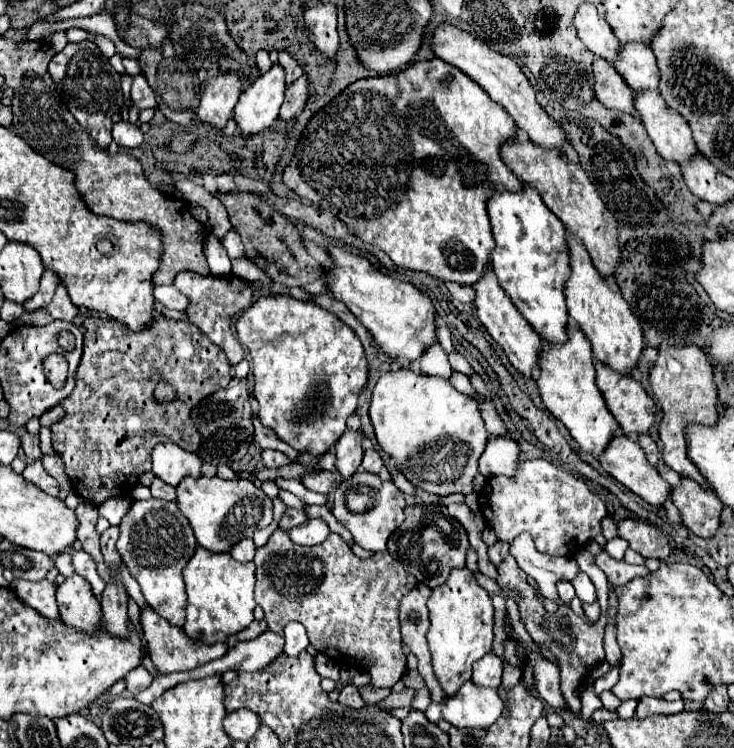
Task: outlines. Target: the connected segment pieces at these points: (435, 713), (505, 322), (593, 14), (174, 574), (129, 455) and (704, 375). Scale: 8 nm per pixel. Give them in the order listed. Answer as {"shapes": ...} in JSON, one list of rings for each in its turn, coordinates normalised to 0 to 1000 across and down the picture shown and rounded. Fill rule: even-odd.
{"shapes":[[[[635,912],[621,933],[610,933],[605,944],[583,944],[578,957],[586,965],[599,960],[610,963],[621,973],[665,976],[684,955],[687,939],[676,920],[654,920],[646,912]]],[[[665,350],[662,364],[654,369],[654,377],[643,380],[649,398],[646,398],[646,412],[649,412],[649,422],[651,428],[662,436],[665,447],[684,463],[684,468],[689,471],[692,481],[698,484],[698,489],[714,500],[717,505],[725,505],[725,495],[733,487],[733,473],[736,473],[736,449],[725,441],[725,436],[706,420],[703,409],[698,406],[698,401],[692,398],[692,393],[681,385],[676,366],[670,364],[670,356]]],[[[809,5],[787,8],[787,13],[782,19],[782,37],[787,43],[787,51],[798,59],[801,67],[807,67],[812,75],[834,83],[845,56],[834,45],[834,37],[828,35],[826,24],[817,19],[817,13]]],[[[213,666],[180,671],[174,687],[163,698],[163,719],[158,725],[158,733],[177,770],[191,781],[202,810],[232,834],[248,840],[253,818],[248,762],[264,743],[267,719],[259,698],[240,682],[240,674],[218,671]]],[[[213,422],[207,436],[180,444],[163,430],[117,425],[114,441],[114,473],[104,497],[104,521],[90,532],[84,545],[90,556],[71,567],[71,596],[76,607],[87,615],[87,628],[98,644],[98,652],[117,671],[136,676],[142,668],[155,663],[169,663],[185,650],[188,636],[207,626],[204,604],[218,591],[240,591],[256,604],[267,604],[272,594],[272,580],[262,570],[256,548],[281,532],[283,527],[308,519],[316,508],[311,481],[305,471],[281,452],[278,444],[267,441],[256,428],[232,428],[226,422]],[[215,511],[229,511],[240,519],[243,535],[232,540],[215,540],[210,535],[210,519]]],[[[905,457],[896,465],[896,481],[886,489],[883,508],[896,535],[896,543],[902,548],[902,561],[896,570],[896,583],[902,588],[902,615],[926,636],[937,636],[954,644],[956,650],[965,650],[956,634],[935,610],[935,586],[932,586],[932,572],[937,570],[937,564],[954,564],[967,570],[978,556],[978,545],[975,545],[978,521],[973,516],[970,487],[965,476],[956,471],[954,463],[946,463],[946,460],[916,463]]]]}

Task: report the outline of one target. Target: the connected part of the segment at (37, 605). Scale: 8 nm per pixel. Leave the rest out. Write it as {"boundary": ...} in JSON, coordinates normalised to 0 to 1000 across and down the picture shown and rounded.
{"boundary":[[[19,775],[16,789],[38,810],[44,810],[54,824],[60,824],[60,826],[82,826],[79,807],[76,807],[76,783],[71,778],[65,778],[65,775],[60,775],[60,778]]]}

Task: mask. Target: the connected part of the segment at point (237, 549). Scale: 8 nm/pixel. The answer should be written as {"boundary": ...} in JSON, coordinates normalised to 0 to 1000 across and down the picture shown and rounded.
{"boundary":[[[335,719],[332,725],[324,725],[313,741],[324,749],[324,751],[341,751],[346,749],[346,741],[349,741],[349,727],[343,725],[343,719]]]}

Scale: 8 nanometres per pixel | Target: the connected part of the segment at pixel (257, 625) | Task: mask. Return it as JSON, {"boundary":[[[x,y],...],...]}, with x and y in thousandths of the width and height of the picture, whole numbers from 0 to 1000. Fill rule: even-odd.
{"boundary":[[[346,829],[335,842],[330,842],[327,848],[316,848],[316,853],[311,853],[311,866],[316,866],[322,858],[330,858],[330,856],[343,856],[343,853],[349,853],[349,850],[354,850],[354,848],[360,848],[365,842],[365,837],[362,837],[362,832],[360,829]]]}

